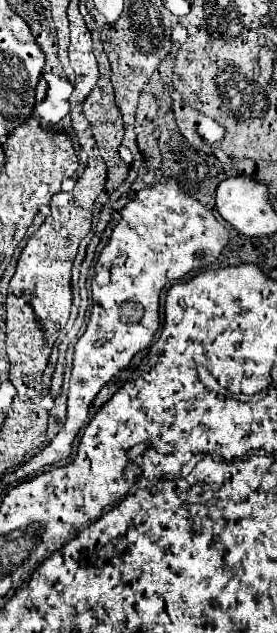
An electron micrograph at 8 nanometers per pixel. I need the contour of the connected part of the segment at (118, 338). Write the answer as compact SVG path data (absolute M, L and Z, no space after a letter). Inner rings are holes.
M163 179L161 183L157 183L153 187L139 191L137 197L125 205L125 209L121 211L121 221L113 229L113 235L111 235L107 247L99 253L99 259L95 263L95 277L93 277L93 287L91 287L93 289L93 311L91 311L83 337L75 345L73 373L71 373L71 381L69 381L69 399L67 399L67 421L65 421L63 429L55 435L55 439L39 455L35 455L31 459L33 473L43 469L45 465L55 465L71 455L73 439L77 437L79 429L83 429L87 425L87 421L89 421L87 409L89 409L91 401L95 399L95 395L101 391L101 387L113 375L117 375L121 369L125 369L131 363L135 353L139 353L141 349L145 349L151 343L151 339L159 327L161 289L169 281L179 281L185 275L193 273L195 269L199 271L203 267L213 265L217 261L217 257L221 255L223 247L227 245L227 241L229 241L229 233L215 219L213 211L203 207L197 199L189 197L185 191L181 191L173 179Z

